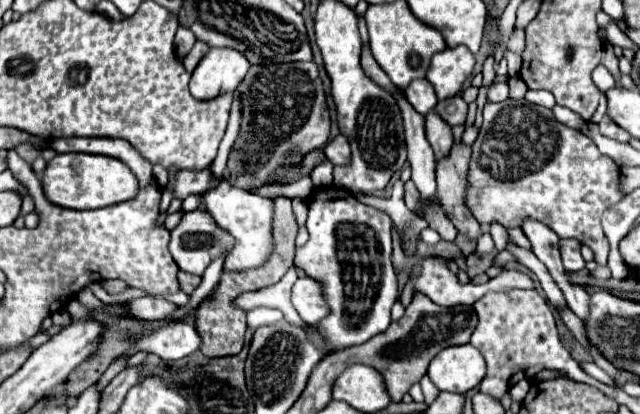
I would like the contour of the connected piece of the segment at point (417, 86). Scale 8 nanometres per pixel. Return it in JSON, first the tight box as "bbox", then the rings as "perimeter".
{"bbox":[406,79,438,115],"perimeter":[[[416,79],[412,81],[408,87],[406,87],[406,97],[408,101],[414,105],[414,109],[422,115],[426,115],[430,109],[436,107],[438,103],[438,97],[434,93],[434,87],[430,85],[430,81],[426,79]]]}

